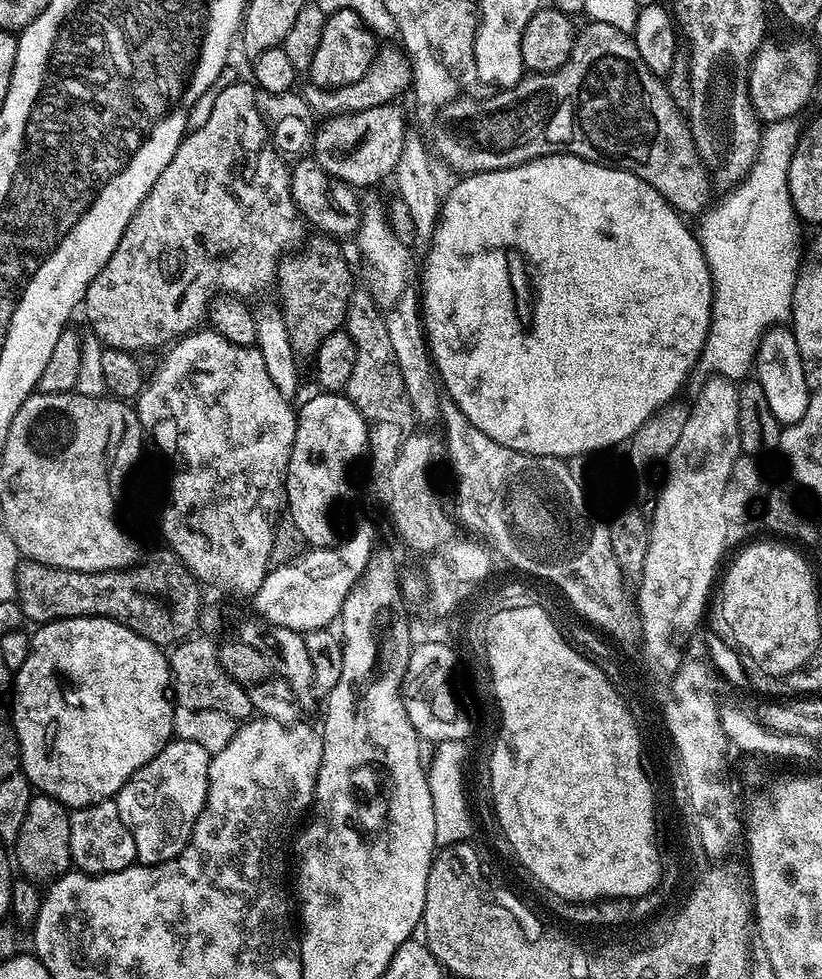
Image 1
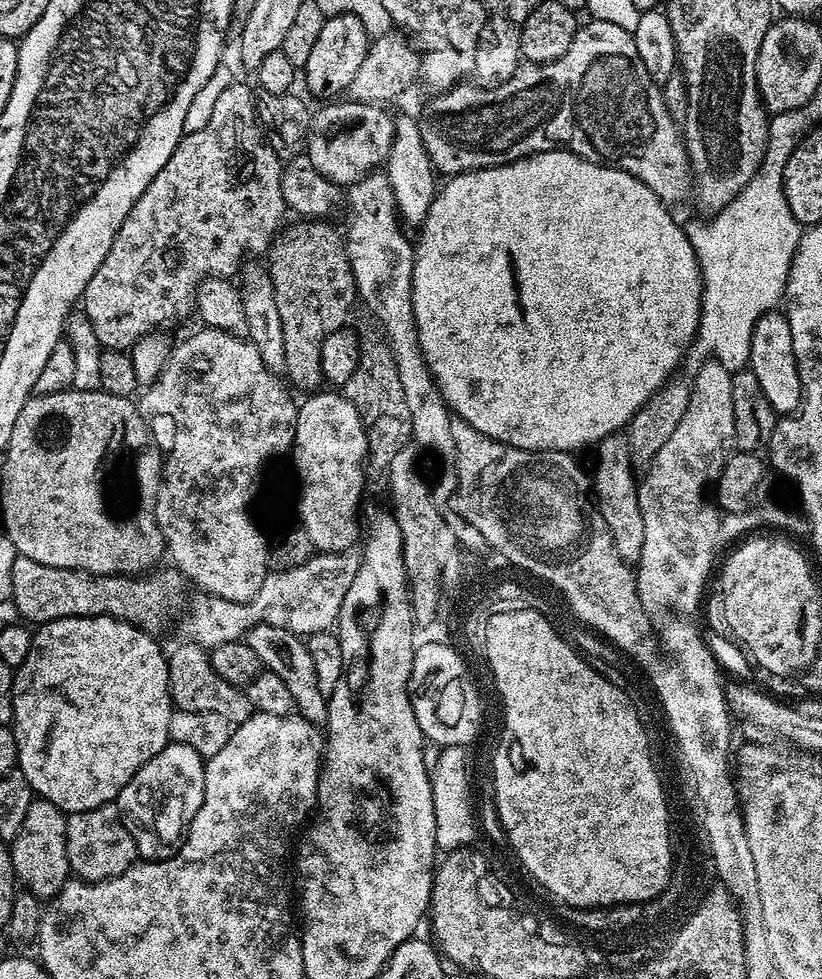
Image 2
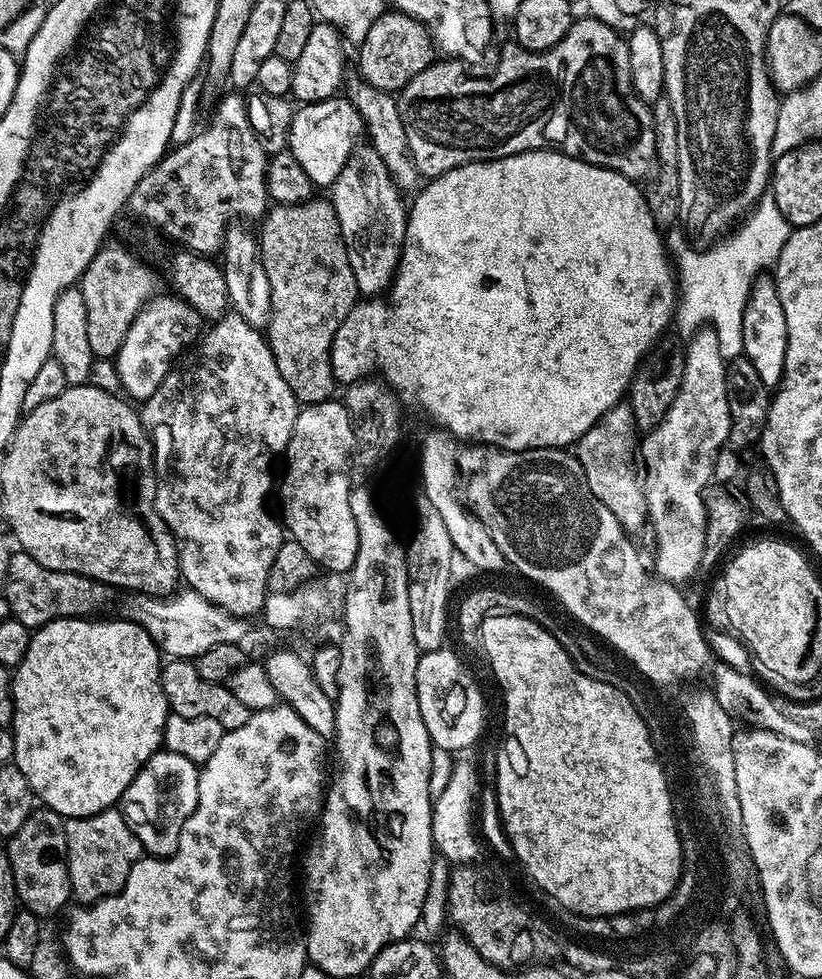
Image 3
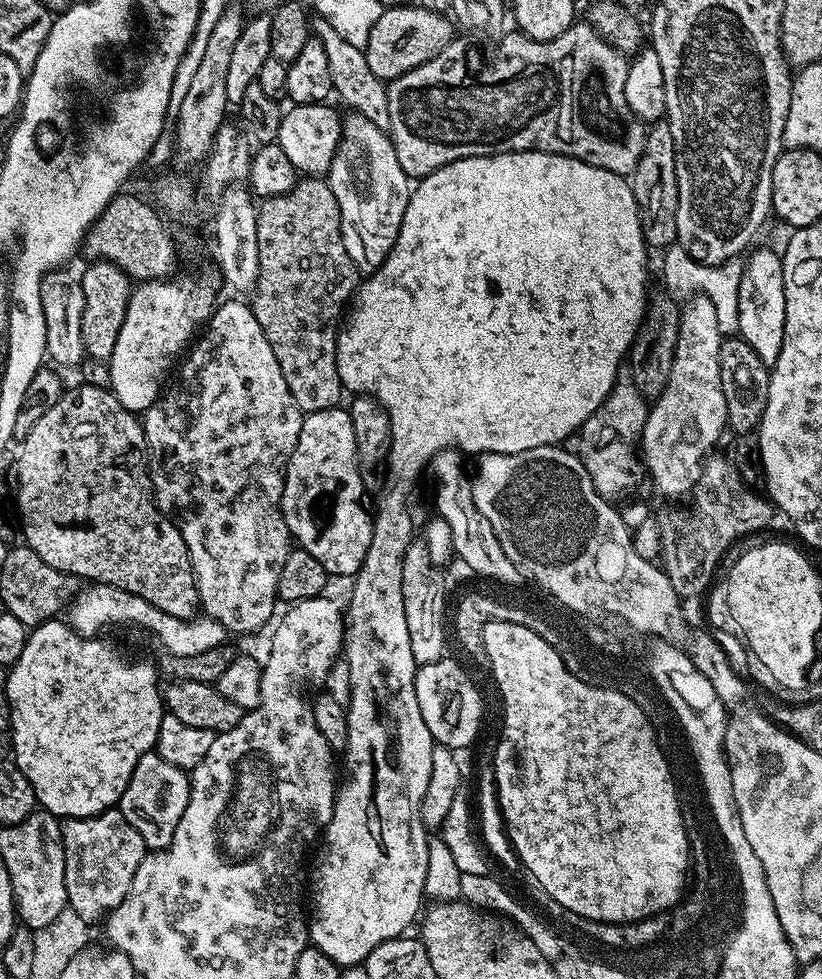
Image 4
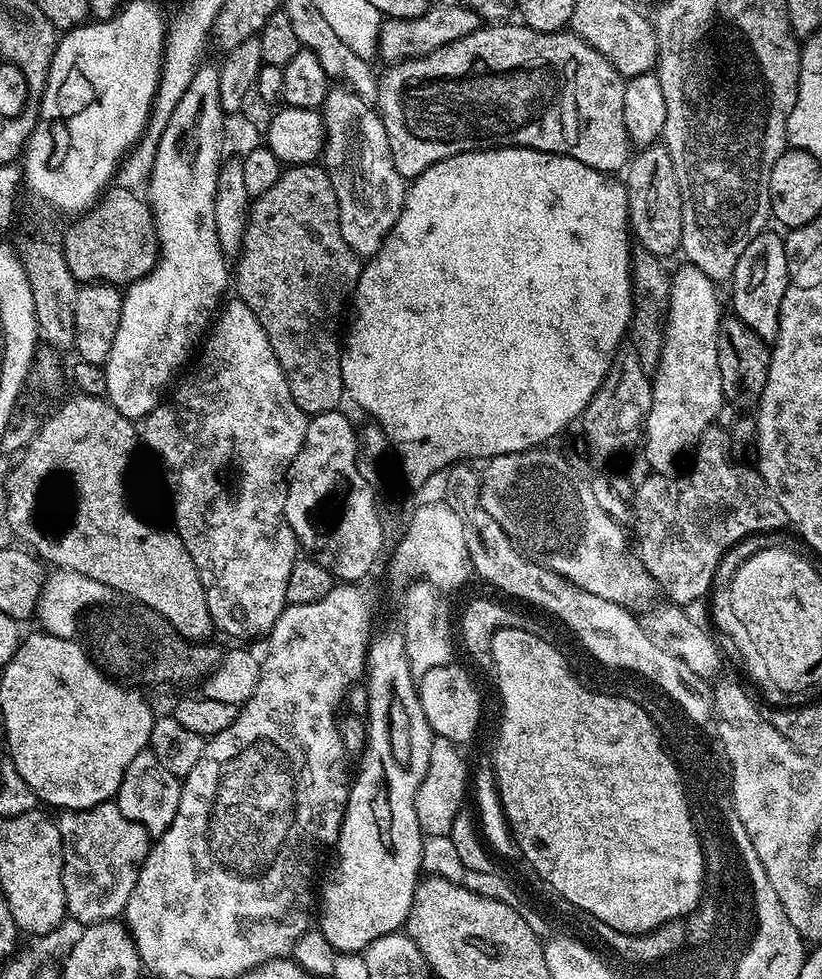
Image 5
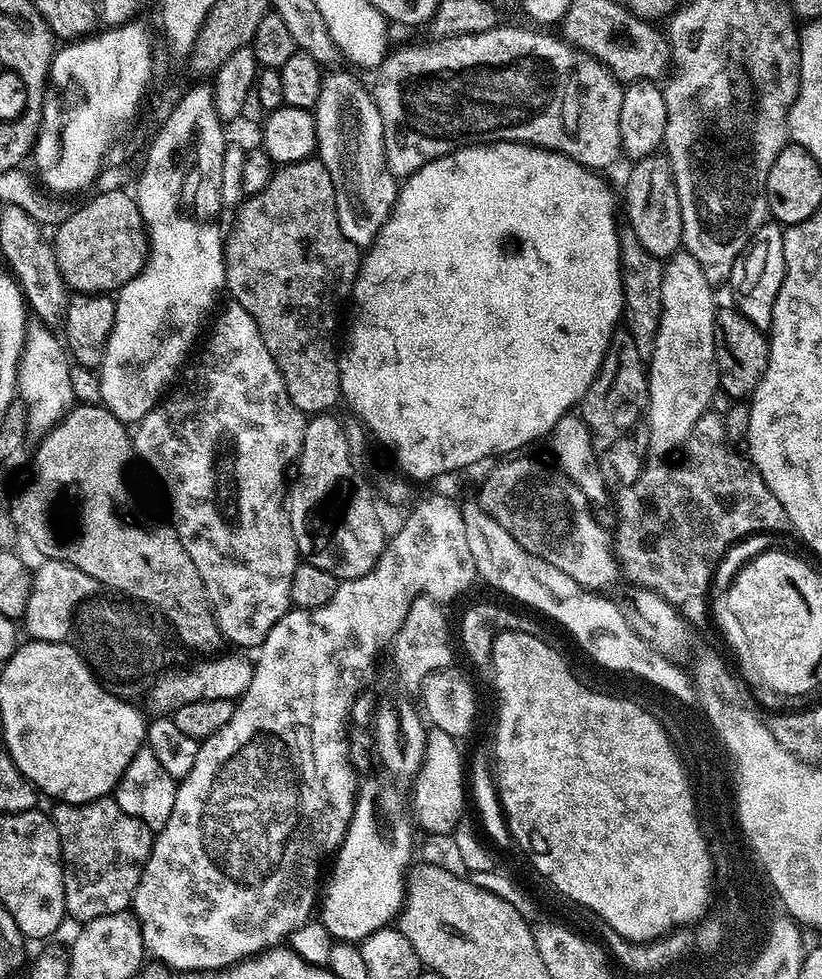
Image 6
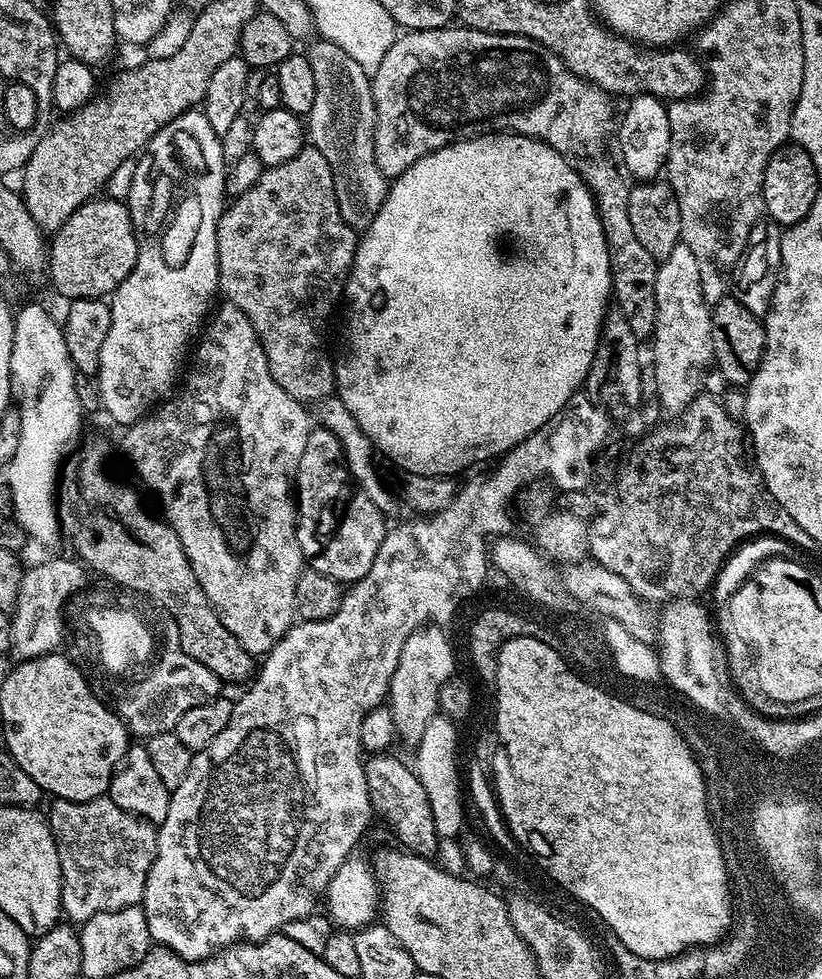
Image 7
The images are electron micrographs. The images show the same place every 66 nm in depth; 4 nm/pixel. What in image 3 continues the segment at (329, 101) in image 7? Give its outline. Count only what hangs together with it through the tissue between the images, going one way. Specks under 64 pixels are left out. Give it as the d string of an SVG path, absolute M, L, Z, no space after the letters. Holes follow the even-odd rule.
M371 146L357 147L346 162L346 166L342 166L338 178L330 185L330 199L338 214L340 233L346 246L347 258L350 261L351 270L354 271L356 289L361 295L378 296L391 287L400 262L404 235L408 225L409 209L406 207L406 200L404 204L402 197L404 196L395 181L392 180L392 174L387 169L386 162Z

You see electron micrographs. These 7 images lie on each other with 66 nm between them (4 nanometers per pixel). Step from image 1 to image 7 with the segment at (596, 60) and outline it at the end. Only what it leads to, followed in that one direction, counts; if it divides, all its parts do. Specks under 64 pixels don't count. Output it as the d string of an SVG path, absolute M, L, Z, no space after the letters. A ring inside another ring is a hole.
M463 26L405 31L403 34L397 35L390 50L386 50L386 58L382 58L378 70L371 73L370 79L372 81L374 110L376 111L374 158L378 162L378 170L382 170L382 174L389 178L398 177L406 170L410 170L410 166L414 166L414 162L418 162L418 158L422 158L427 152L442 150L442 146L453 144L456 140L469 140L471 136L482 136L485 132L515 132L517 136L529 136L535 140L541 140L542 143L563 152L569 158L584 158L597 155L601 151L600 147L603 146L604 139L608 136L608 131L611 128L613 131L614 128L614 116L612 120L613 97L603 92L596 84L588 83L584 77L576 76L550 49L525 36L490 34Z

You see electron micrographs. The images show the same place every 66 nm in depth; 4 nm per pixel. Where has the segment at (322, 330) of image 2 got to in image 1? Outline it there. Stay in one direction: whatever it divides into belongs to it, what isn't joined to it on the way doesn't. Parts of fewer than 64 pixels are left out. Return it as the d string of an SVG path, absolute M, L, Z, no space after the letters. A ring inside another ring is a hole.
M332 238L316 239L320 240L314 241L308 249L305 247L299 255L292 258L297 260L289 259L278 272L281 304L278 311L284 317L289 342L297 354L315 353L323 340L345 327L344 315L348 309L348 299L354 291L352 272L336 245L339 243Z

